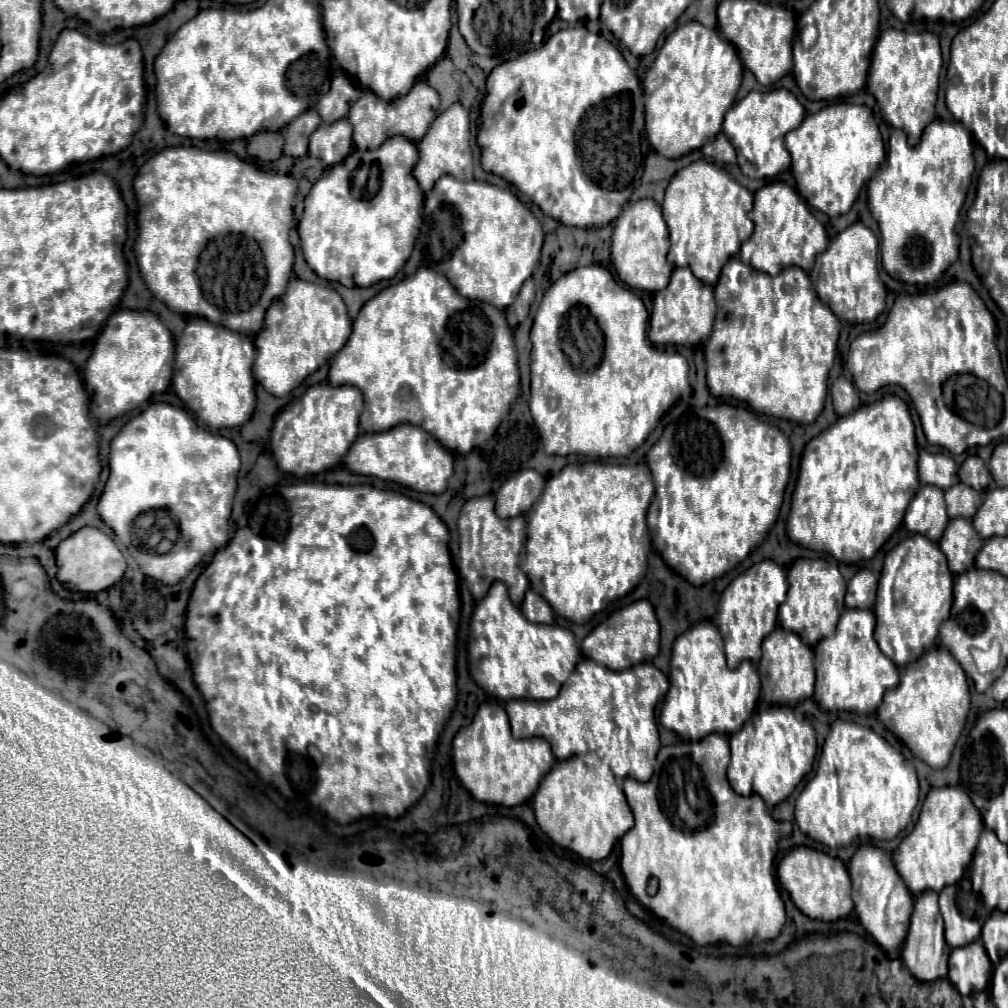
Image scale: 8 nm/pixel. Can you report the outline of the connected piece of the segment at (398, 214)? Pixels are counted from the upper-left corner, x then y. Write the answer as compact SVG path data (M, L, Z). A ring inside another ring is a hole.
M391 137L381 147L373 151L354 150L339 165L333 165L309 191L305 197L305 211L297 225L297 233L301 237L301 251L307 265L327 281L337 281L345 287L369 287L379 281L393 279L405 261L409 259L415 239L419 235L422 223L424 193L421 193L415 177L411 175L413 165L418 161L417 146L405 137ZM361 163L377 163L381 166L381 193L374 199L360 201L350 196L350 174Z

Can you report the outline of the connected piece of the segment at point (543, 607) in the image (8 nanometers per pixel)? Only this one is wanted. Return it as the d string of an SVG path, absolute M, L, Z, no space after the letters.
M529 589L525 593L525 599L521 603L521 611L523 615L533 621L533 623L553 623L553 609L549 607L549 603L535 593L533 589Z

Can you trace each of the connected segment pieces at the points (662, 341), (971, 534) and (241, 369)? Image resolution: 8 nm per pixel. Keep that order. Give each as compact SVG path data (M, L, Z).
M689 267L675 269L669 285L655 293L649 321L649 339L655 345L697 345L705 343L715 321L713 287L699 281Z
M963 517L951 519L939 541L939 547L947 557L949 569L955 575L965 573L967 569L973 567L975 555L981 549L981 545L983 545L983 539L973 529L973 523Z
M191 317L175 345L173 387L209 429L239 427L255 409L254 357L255 347L249 339L201 317Z

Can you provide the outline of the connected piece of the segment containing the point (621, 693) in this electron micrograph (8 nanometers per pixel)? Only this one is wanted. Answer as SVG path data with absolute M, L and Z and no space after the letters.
M583 659L555 699L511 699L507 703L507 715L517 739L543 737L551 743L555 765L573 755L593 751L617 779L633 777L637 781L649 781L655 755L661 747L655 712L667 689L669 679L649 661L613 671L591 659Z

